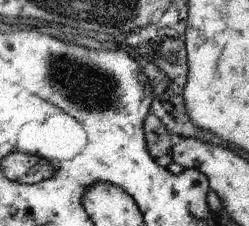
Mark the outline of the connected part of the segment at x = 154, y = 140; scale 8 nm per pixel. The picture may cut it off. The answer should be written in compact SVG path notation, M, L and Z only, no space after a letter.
M149 114L145 118L143 134L145 134L149 156L155 160L155 164L159 164L161 168L167 168L167 164L173 162L171 148L175 144L175 138L169 134L169 130L163 126L163 122L155 114Z

